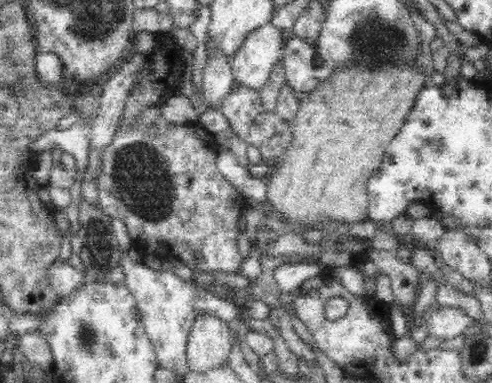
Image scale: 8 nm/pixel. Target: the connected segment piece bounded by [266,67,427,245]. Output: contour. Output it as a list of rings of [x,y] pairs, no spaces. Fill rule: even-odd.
[[[398,67],[370,71],[369,73],[368,71],[342,71],[335,80],[336,81],[330,82],[329,85],[322,85],[317,91],[314,91],[313,94],[299,100],[299,110],[294,117],[294,136],[292,142],[281,162],[277,164],[274,172],[269,173],[266,178],[266,199],[268,200],[268,204],[270,204],[270,208],[272,208],[272,212],[274,212],[274,214],[284,214],[280,216],[280,220],[282,220],[284,224],[288,224],[290,230],[303,230],[304,232],[292,232],[292,234],[300,234],[300,236],[304,237],[306,244],[310,245],[320,242],[322,237],[326,236],[326,234],[329,235],[333,230],[345,231],[348,228],[348,224],[354,224],[354,222],[364,221],[366,219],[368,202],[367,184],[369,178],[373,175],[373,171],[378,164],[380,164],[386,144],[388,144],[398,130],[400,130],[400,126],[402,122],[404,122],[404,118],[406,118],[406,112],[408,112],[410,106],[412,106],[412,98],[414,98],[414,94],[416,94],[416,90],[425,86],[425,83],[427,83],[427,78],[421,76],[420,73],[410,71],[410,69],[398,69]]]

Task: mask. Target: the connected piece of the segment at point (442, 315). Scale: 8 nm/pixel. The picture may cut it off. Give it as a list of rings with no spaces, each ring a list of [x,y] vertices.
[[[445,310],[436,312],[430,318],[422,318],[418,325],[424,323],[426,328],[426,340],[430,342],[442,342],[443,340],[452,340],[459,337],[464,329],[472,324],[470,318],[467,318],[460,310]]]

